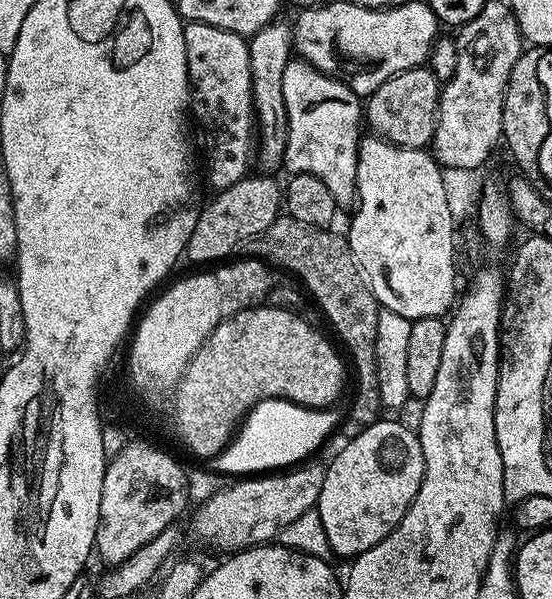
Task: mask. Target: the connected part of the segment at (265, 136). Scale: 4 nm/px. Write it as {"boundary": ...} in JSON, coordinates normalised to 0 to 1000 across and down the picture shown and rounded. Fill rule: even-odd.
{"boundary":[[[504,30],[476,43],[462,58],[449,62],[455,90],[455,150],[458,152],[458,192],[462,220],[469,229],[469,267],[475,282],[495,284],[516,264],[516,232],[520,230],[520,177],[513,170],[513,117],[533,92],[531,42]]]}

